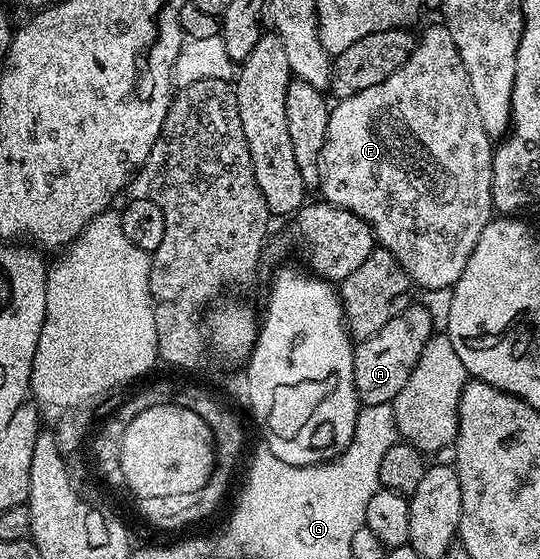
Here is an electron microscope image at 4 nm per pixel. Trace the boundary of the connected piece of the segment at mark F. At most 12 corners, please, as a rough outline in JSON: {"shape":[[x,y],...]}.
{"shape":[[445,23],[337,101],[321,199],[419,289],[495,215],[495,145]]}

